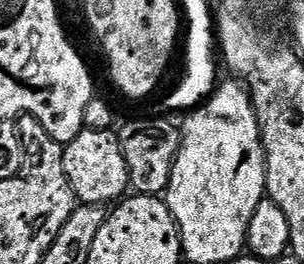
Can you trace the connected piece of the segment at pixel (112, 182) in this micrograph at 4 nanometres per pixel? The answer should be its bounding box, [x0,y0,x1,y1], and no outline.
[63,129,131,205]

